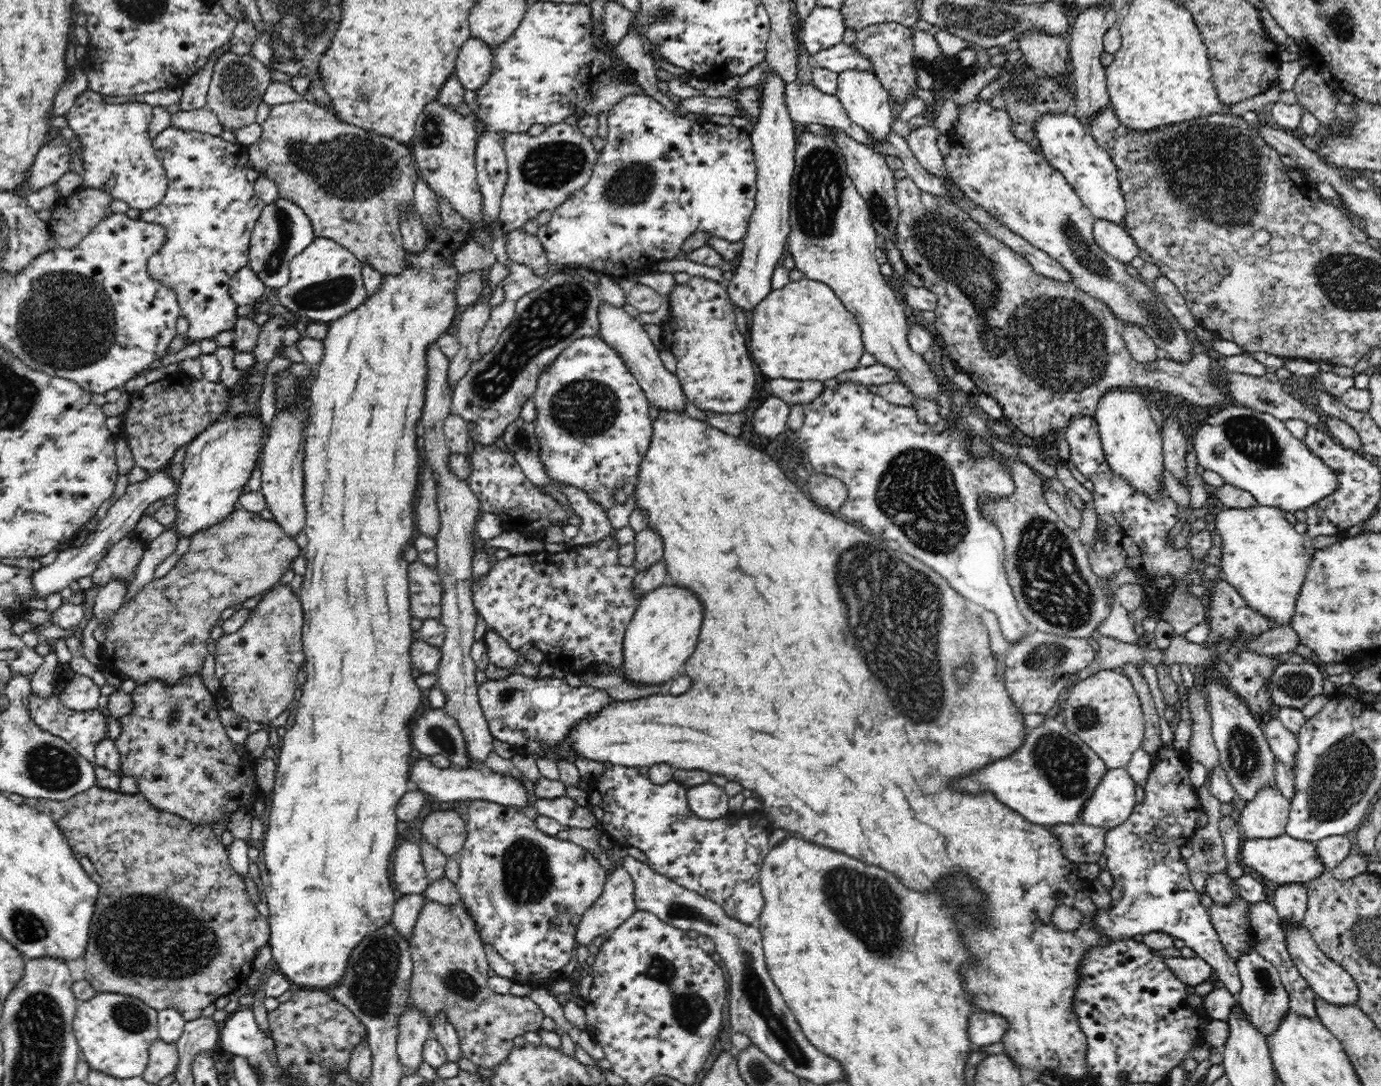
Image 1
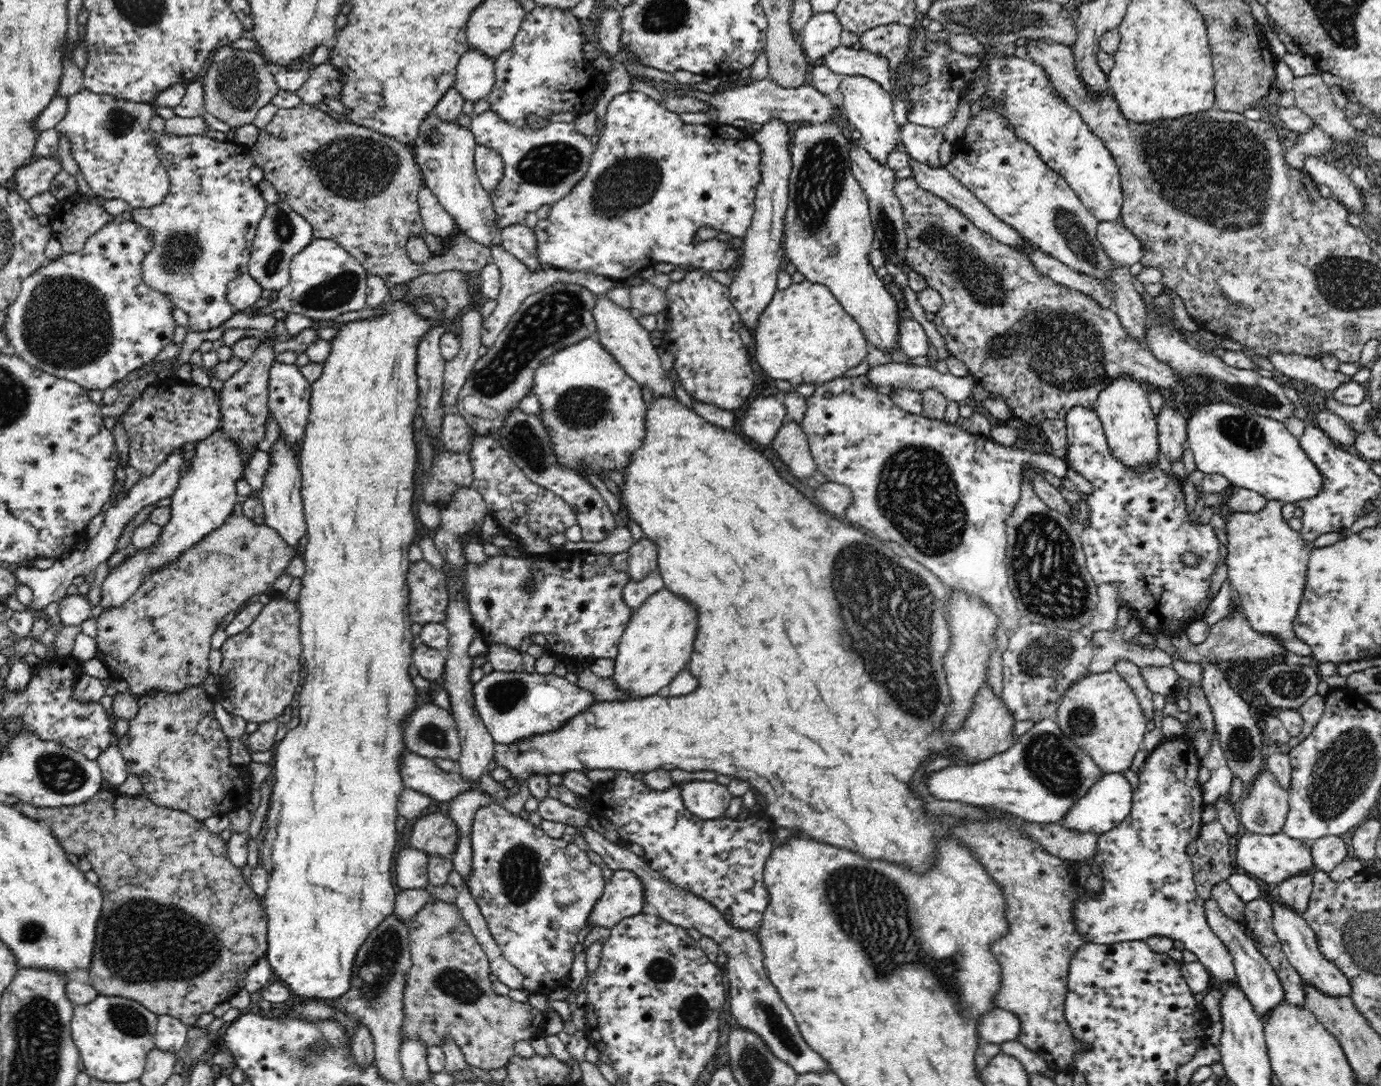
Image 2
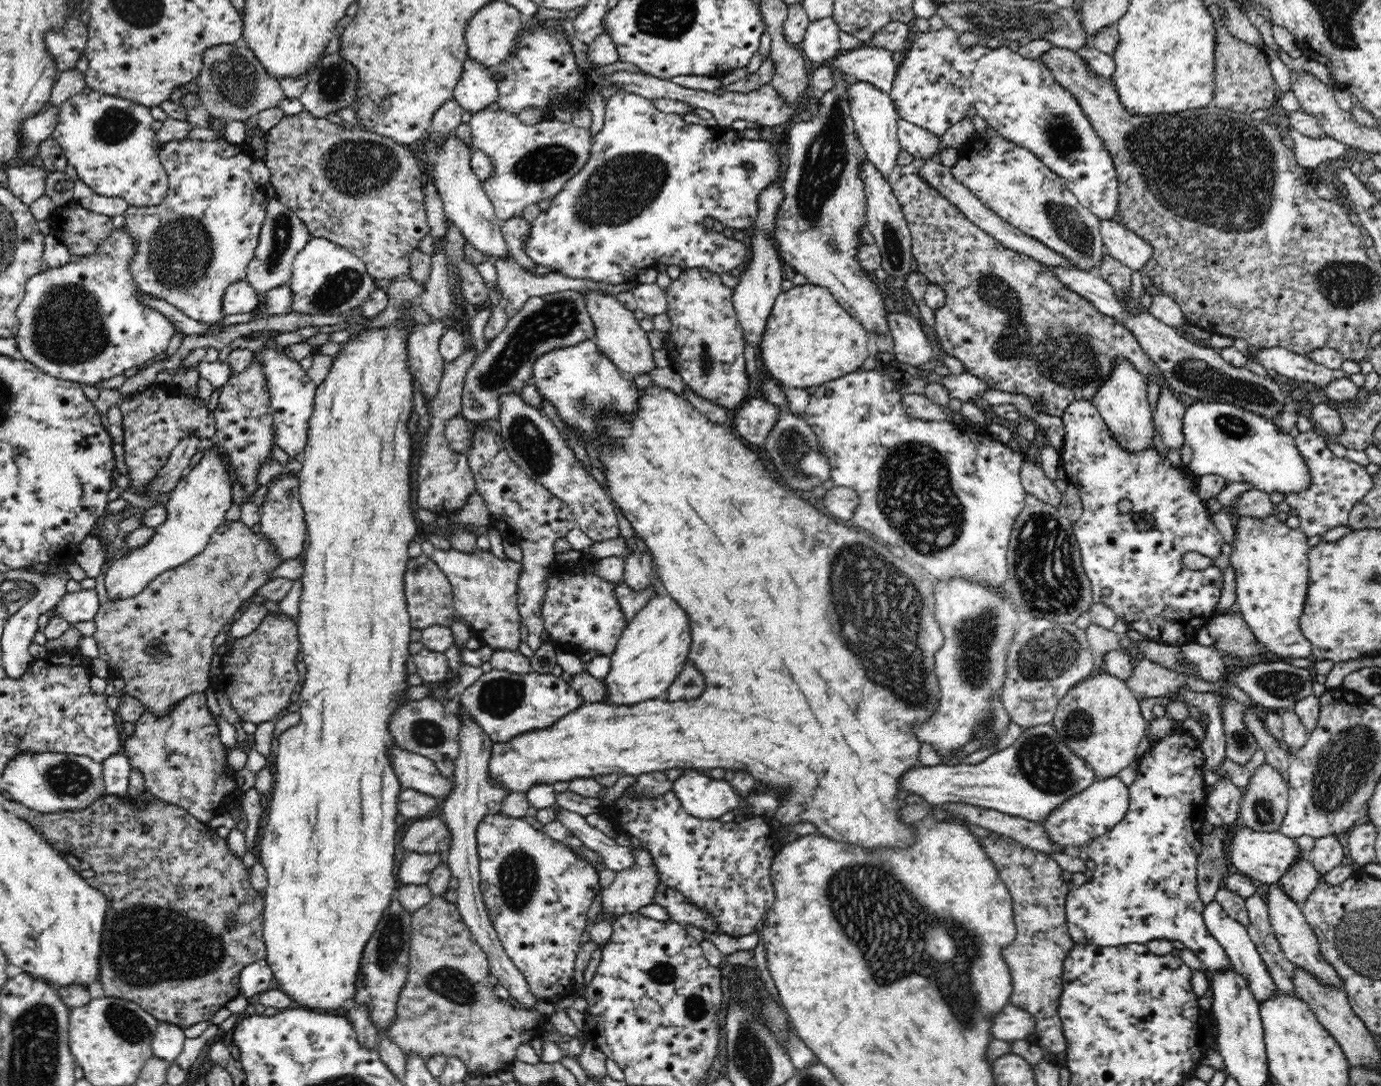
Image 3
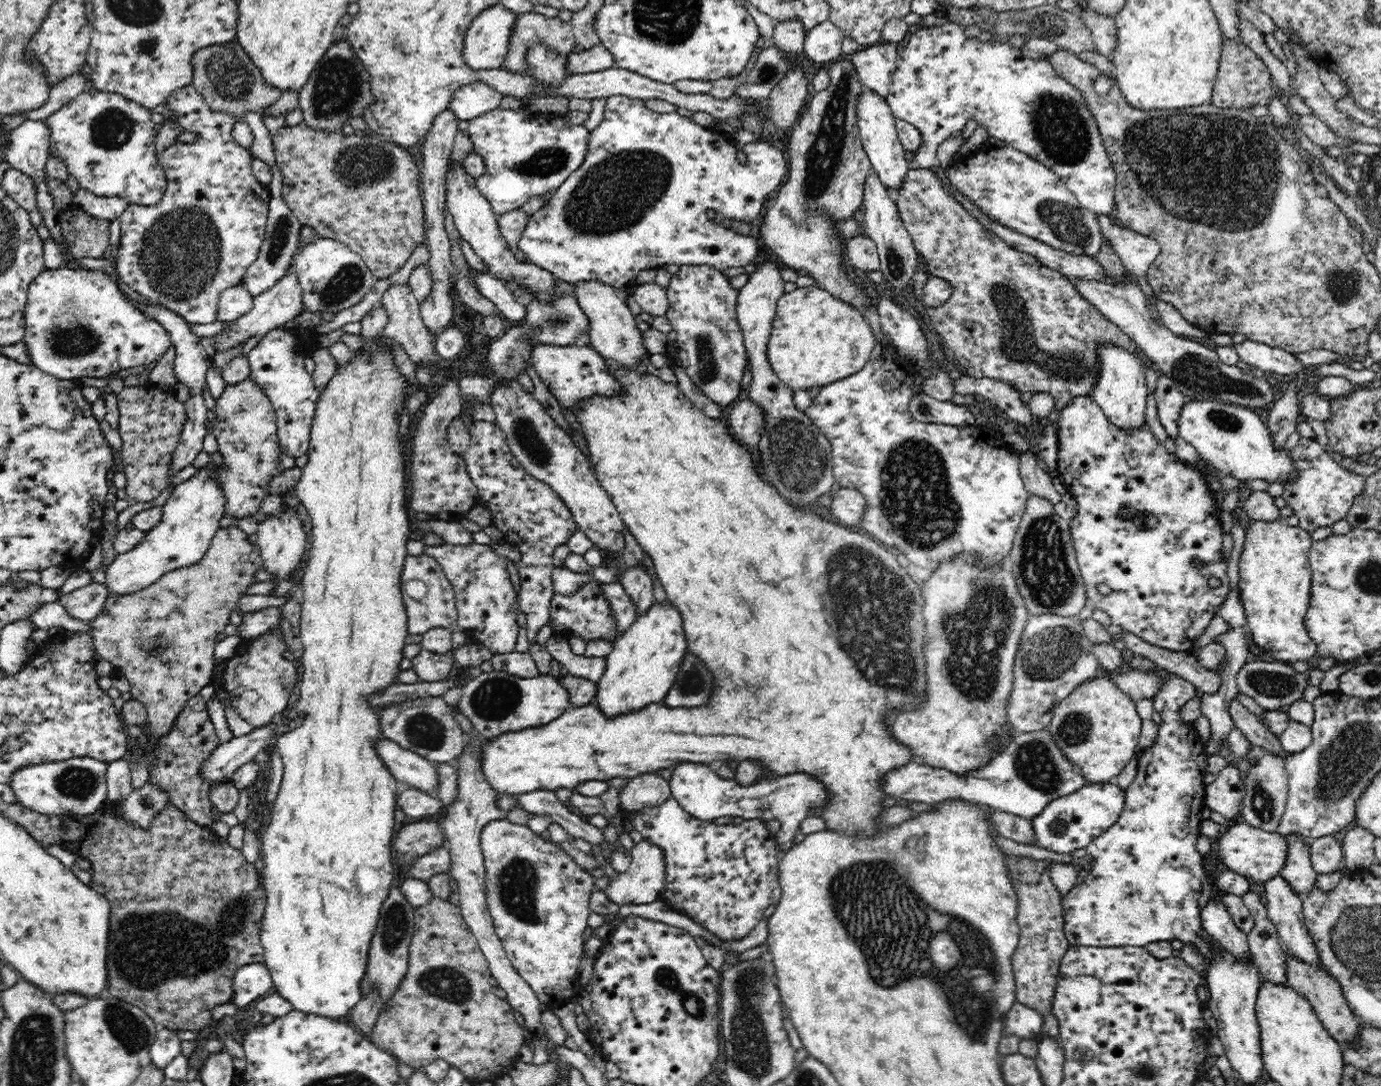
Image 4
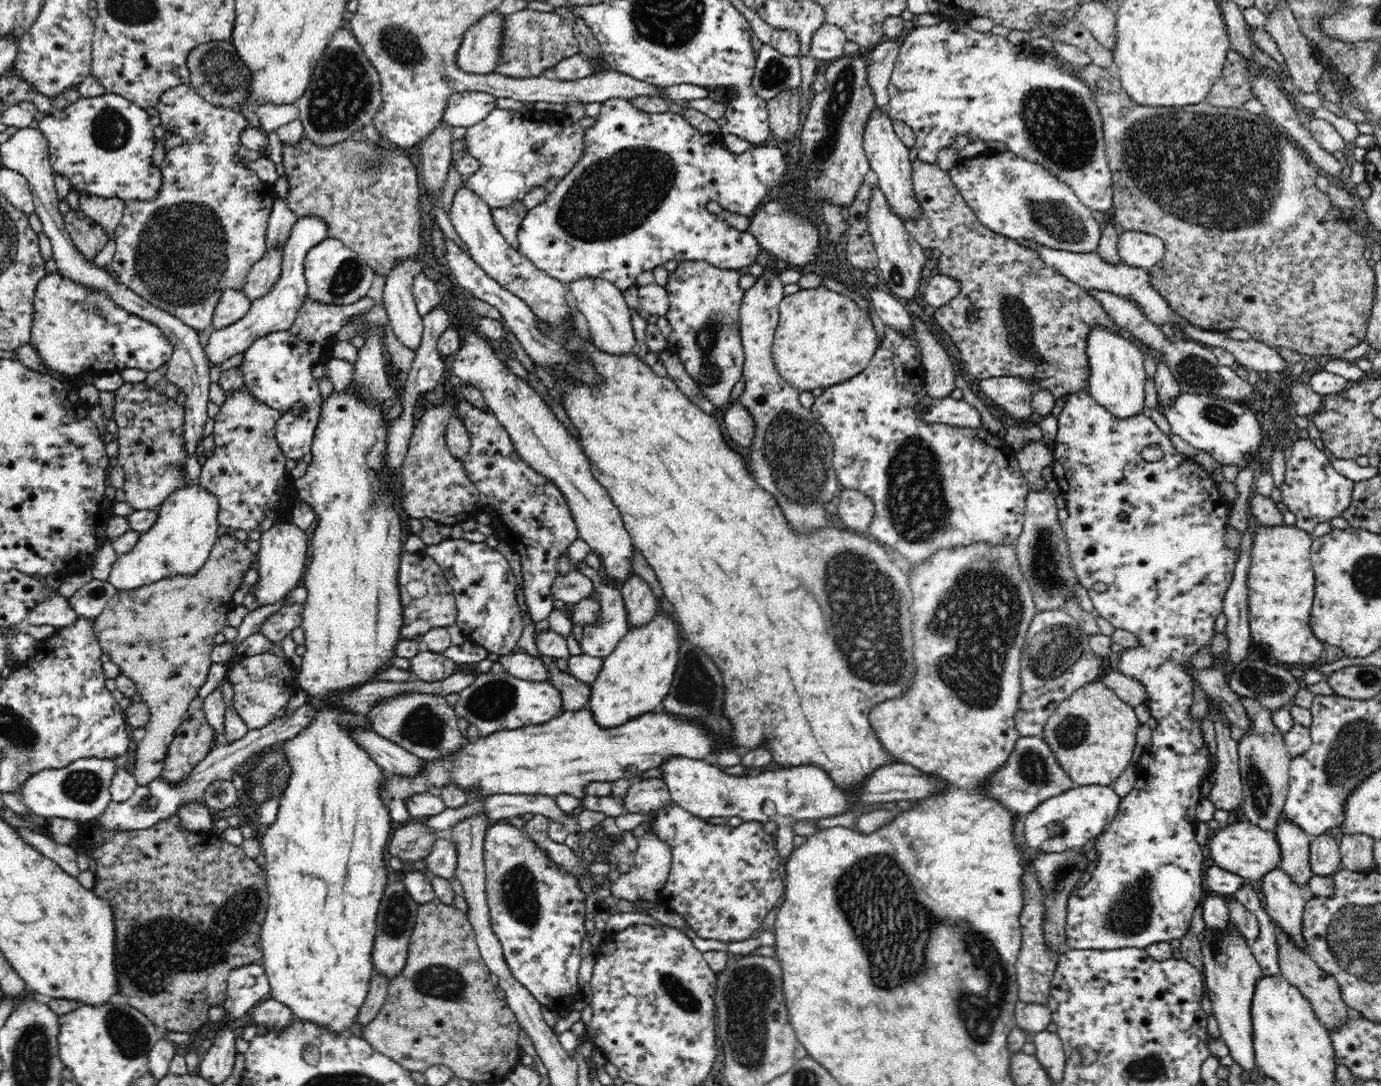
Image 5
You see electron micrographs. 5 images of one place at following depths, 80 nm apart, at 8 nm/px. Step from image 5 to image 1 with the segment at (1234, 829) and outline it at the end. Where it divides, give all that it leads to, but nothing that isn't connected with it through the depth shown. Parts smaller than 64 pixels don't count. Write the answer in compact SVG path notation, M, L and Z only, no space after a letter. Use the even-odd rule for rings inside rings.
M1286 832L1274 838L1246 838L1242 842L1240 854L1241 864L1246 870L1256 871L1277 885L1292 884L1292 882L1307 883L1326 871L1326 867L1316 855L1316 845L1313 841L1295 839Z

